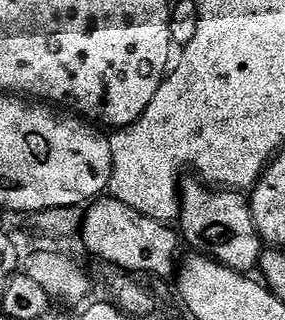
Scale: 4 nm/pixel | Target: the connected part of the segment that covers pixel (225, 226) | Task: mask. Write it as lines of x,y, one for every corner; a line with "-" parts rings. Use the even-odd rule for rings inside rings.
185,176
180,183
180,216
178,229
183,240
193,245
197,254
210,257
220,265
232,269
236,273
251,274
259,266
262,252
260,232
256,229
254,215
249,198
240,191
221,191
211,184
205,183
199,176

